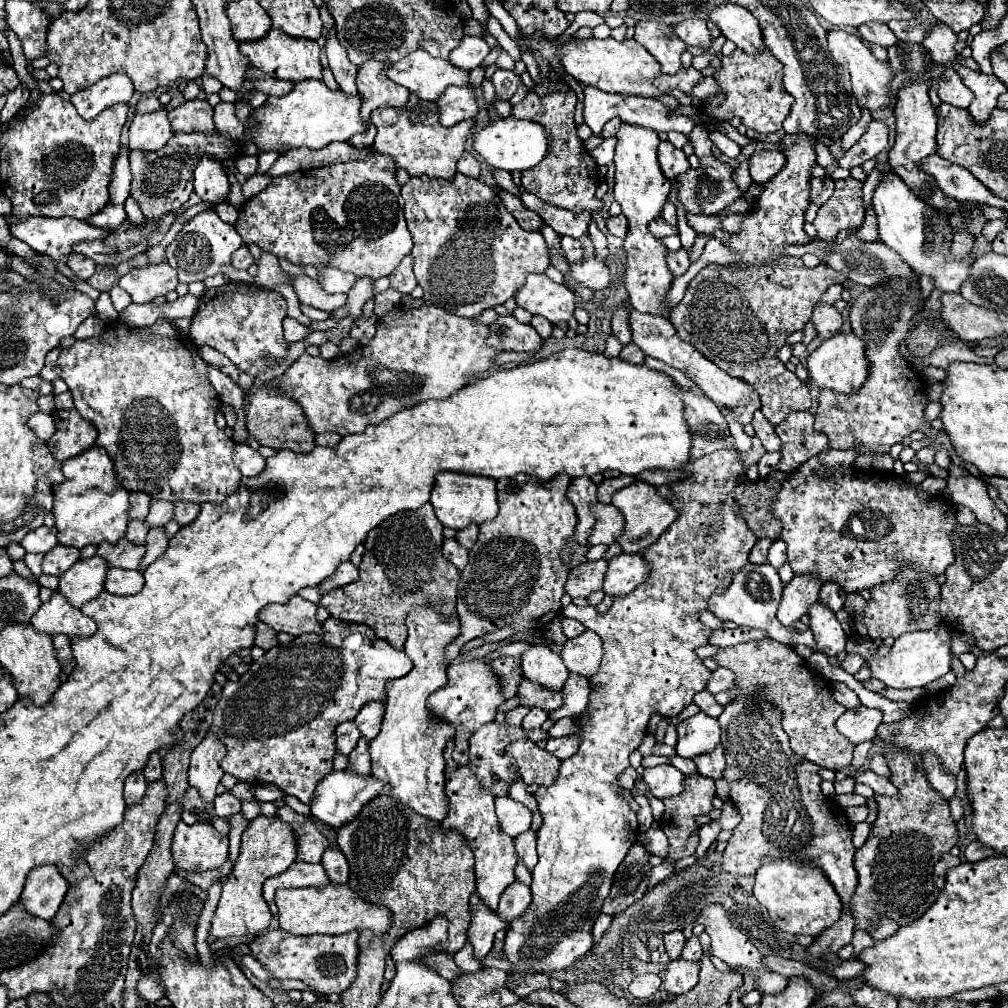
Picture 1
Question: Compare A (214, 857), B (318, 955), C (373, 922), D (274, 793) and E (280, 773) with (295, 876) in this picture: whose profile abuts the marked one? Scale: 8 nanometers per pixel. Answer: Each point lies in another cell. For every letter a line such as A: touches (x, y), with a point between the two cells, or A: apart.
A: apart
B: apart
C: touches (298, 887)
D: apart
E: apart

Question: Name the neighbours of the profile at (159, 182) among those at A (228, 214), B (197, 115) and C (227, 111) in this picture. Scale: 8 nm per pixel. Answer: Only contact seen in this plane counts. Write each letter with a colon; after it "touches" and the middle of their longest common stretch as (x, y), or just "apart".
A: apart
B: touches (195, 131)
C: touches (228, 135)

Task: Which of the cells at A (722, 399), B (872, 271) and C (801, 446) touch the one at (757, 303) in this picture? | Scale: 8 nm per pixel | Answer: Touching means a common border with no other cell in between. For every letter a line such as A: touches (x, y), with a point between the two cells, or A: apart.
A: touches (708, 358)
B: touches (834, 269)
C: touches (789, 414)

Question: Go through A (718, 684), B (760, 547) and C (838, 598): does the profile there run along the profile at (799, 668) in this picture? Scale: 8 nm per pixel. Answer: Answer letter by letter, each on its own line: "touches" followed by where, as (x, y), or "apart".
A: touches (732, 672)
B: apart
C: apart

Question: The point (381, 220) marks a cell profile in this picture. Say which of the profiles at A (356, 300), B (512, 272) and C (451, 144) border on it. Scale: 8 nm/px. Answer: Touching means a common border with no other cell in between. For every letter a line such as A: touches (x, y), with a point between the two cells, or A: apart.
A: touches (366, 277)
B: touches (405, 220)
C: touches (389, 155)

